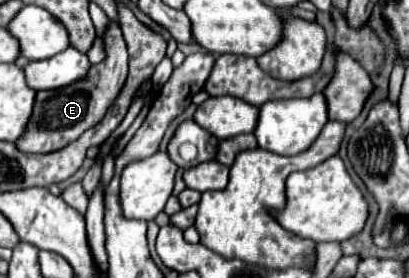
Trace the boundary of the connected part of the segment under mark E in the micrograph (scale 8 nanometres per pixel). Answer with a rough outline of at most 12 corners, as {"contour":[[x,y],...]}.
{"contour":[[110,20],[88,80],[36,94],[22,152],[54,152],[98,124],[128,74]]}

